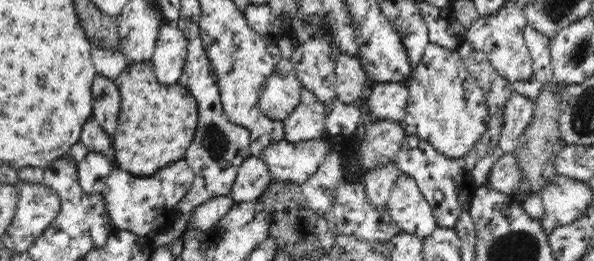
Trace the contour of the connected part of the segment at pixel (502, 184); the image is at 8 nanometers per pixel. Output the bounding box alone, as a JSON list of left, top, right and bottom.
[485,154,521,195]

